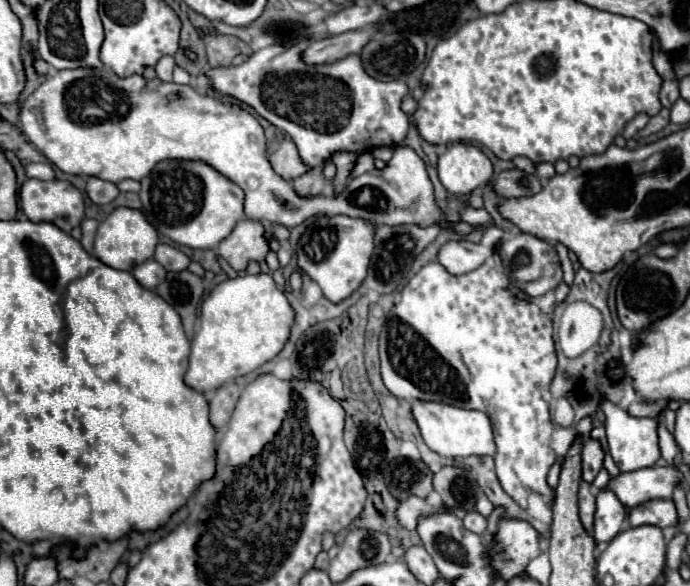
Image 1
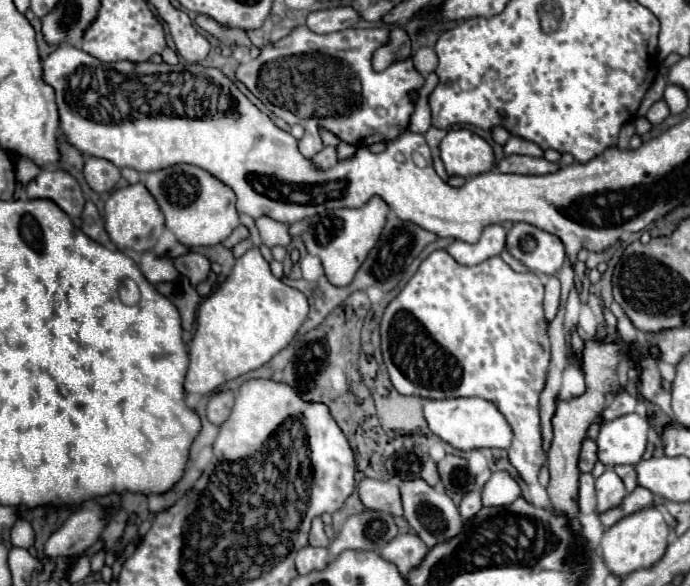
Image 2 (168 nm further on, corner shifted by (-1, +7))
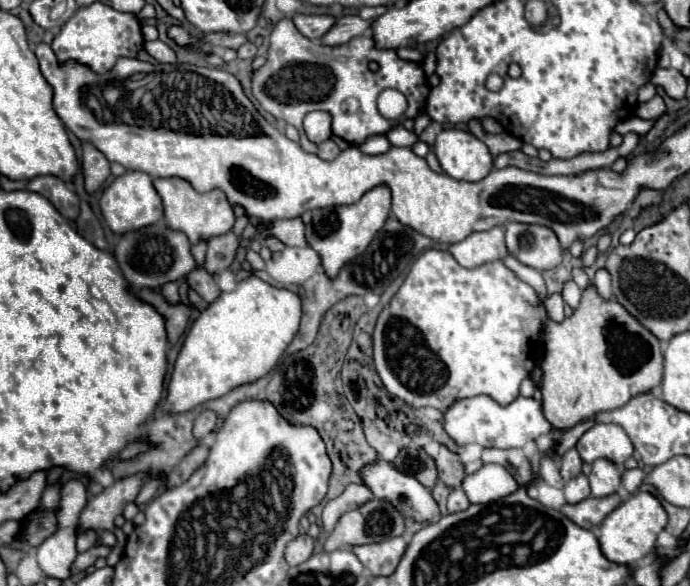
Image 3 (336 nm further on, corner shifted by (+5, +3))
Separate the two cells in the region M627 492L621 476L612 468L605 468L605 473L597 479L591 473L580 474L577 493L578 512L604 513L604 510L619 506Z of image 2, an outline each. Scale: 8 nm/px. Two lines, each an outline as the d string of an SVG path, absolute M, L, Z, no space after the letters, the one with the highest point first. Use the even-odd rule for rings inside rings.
M605 468L605 473L595 480L595 489L598 513L604 513L604 510L619 506L628 492L621 476L612 468Z
M591 473L580 474L577 493L578 512L583 514L597 512L595 480Z

